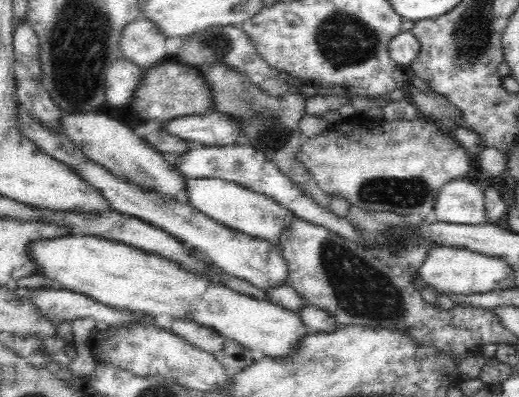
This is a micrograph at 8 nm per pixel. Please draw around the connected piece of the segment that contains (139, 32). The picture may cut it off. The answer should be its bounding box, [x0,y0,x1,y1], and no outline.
[120,17,171,71]

